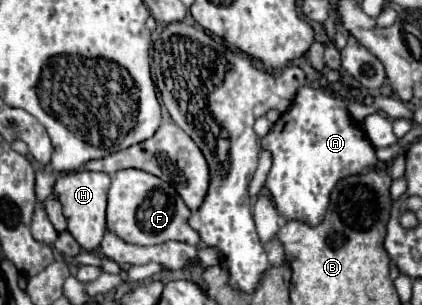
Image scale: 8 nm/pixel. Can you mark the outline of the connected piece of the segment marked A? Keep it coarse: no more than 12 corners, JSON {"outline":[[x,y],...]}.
{"outline":[[298,89],[260,143],[280,217],[322,223],[340,179],[386,169],[346,103]]}

